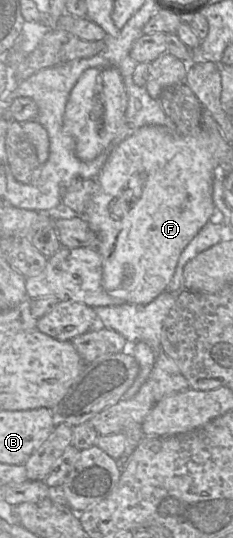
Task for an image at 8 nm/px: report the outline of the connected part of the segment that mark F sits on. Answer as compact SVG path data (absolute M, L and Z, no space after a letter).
M171 122L167 126L143 126L125 138L112 150L106 163L96 177L100 184L99 194L95 195L89 202L83 215L77 215L88 223L91 230L99 238L97 250L102 257L102 281L104 288L110 295L123 299L126 303L146 305L165 292L175 273L181 253L204 225L210 221L215 212L215 205L212 198L214 170L214 159L209 153L209 136L203 128L197 135L188 136L178 133L175 125Z

